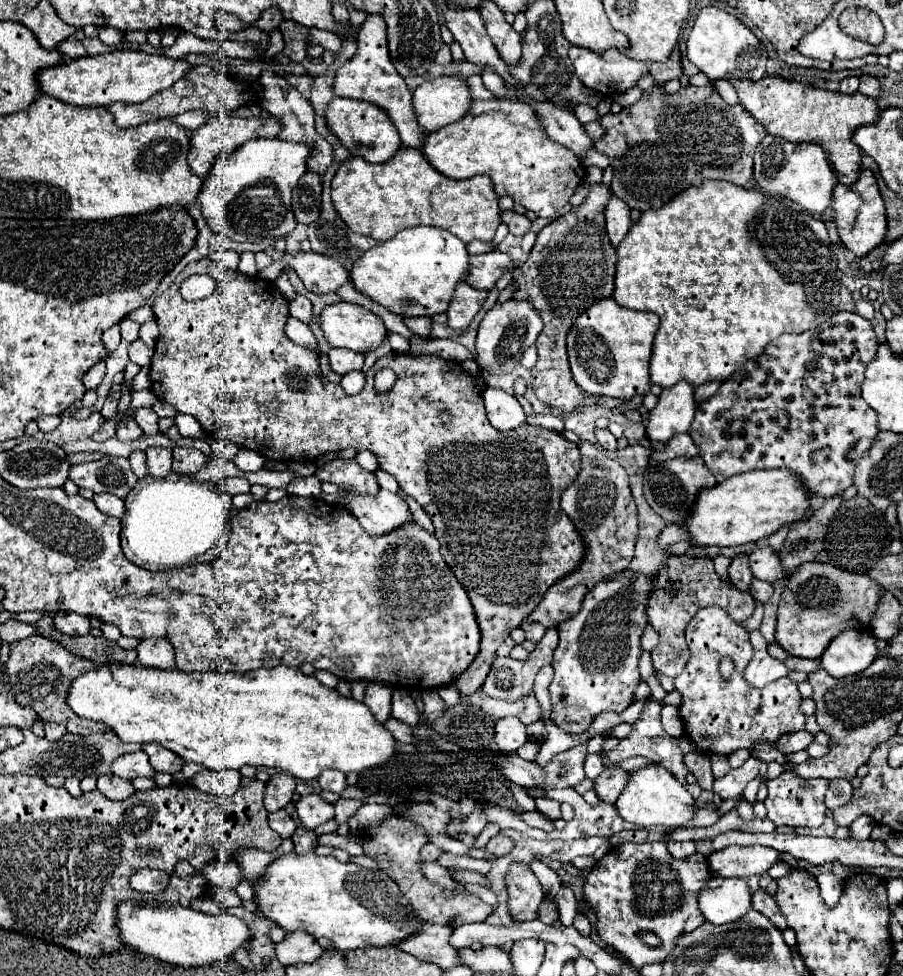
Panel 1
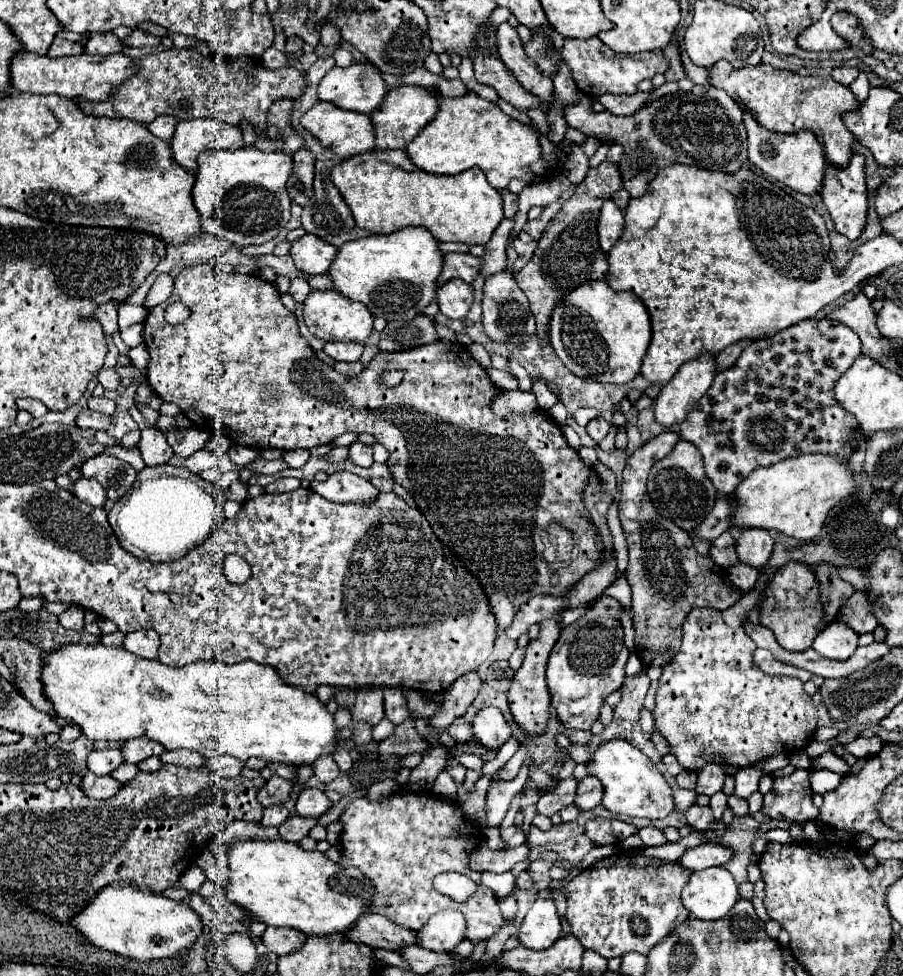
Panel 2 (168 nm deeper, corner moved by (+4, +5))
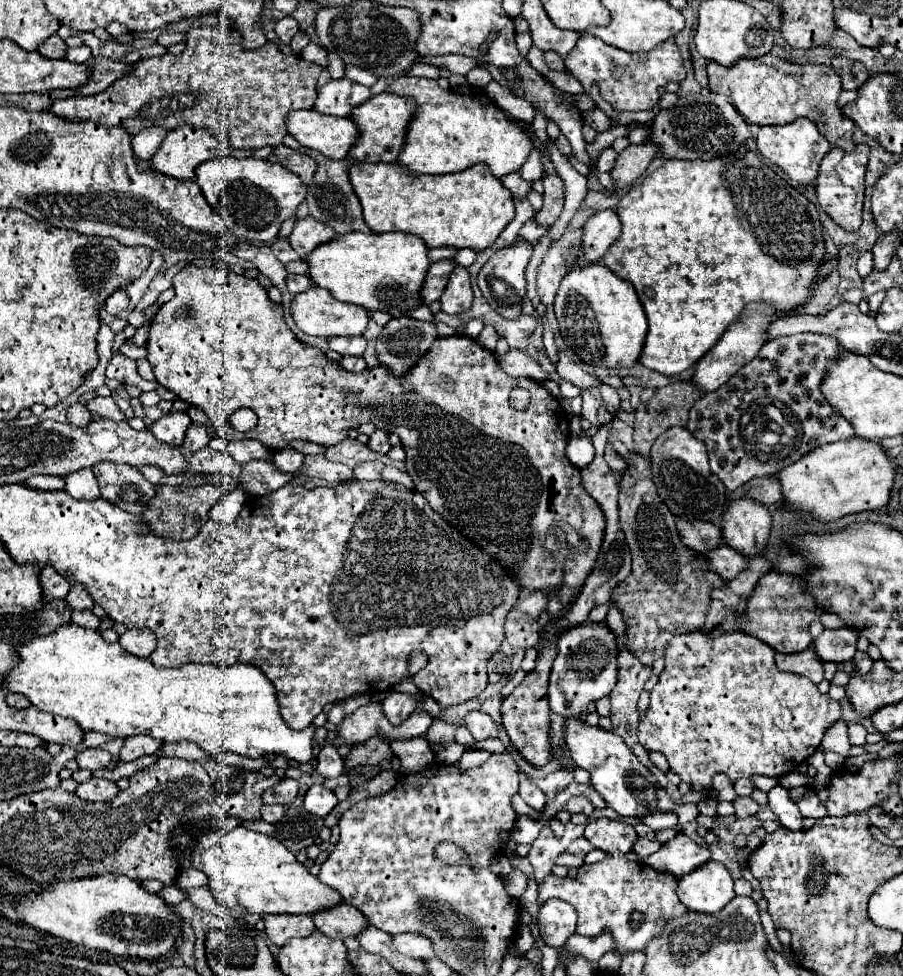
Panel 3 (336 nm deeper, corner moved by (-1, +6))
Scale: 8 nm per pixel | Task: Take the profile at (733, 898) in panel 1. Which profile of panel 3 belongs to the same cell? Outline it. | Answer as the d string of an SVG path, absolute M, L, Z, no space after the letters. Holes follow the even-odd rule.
M707 861L703 867L679 877L677 897L689 911L717 913L735 897L733 879L725 865Z

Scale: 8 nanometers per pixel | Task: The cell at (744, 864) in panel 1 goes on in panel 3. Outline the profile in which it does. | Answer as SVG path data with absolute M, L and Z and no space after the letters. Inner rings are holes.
M677 833L657 853L649 855L645 863L649 867L655 867L655 871L683 877L695 871L699 865L703 865L709 859L711 859L711 853L707 847L701 847L695 841L691 841L687 835Z

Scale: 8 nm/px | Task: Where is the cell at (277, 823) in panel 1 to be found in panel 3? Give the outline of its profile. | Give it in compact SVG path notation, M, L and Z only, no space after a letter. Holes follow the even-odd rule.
M263 805L261 807L261 819L267 823L277 823L285 813L285 805Z

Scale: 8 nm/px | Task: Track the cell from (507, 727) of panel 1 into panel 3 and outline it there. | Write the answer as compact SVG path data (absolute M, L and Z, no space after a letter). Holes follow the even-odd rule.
M471 711L465 715L463 725L471 731L471 735L479 741L479 739L487 739L487 737L497 737L497 725L493 723L493 719L481 711Z

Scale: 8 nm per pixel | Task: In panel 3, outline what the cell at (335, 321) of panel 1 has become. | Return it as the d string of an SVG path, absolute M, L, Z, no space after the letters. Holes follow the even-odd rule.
M315 285L293 297L291 315L297 323L297 327L305 335L325 337L325 339L331 339L331 337L337 337L337 335L361 335L365 331L367 323L369 323L369 313L363 307L337 301L325 289L315 287Z

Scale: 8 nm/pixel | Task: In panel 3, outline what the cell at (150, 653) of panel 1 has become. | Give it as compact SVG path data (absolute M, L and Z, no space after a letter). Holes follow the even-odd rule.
M129 629L119 637L123 649L135 657L149 657L155 649L155 633L151 629Z

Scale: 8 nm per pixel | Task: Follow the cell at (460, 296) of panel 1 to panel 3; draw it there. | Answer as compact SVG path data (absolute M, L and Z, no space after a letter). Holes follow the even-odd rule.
M455 267L449 275L449 281L447 281L447 287L441 295L441 305L443 305L443 311L445 313L463 313L471 307L473 303L473 289L471 289L471 283L469 283L469 273L465 267Z

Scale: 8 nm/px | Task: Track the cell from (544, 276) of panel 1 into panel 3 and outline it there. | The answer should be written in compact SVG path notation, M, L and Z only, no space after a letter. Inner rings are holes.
M649 139L641 145L629 145L625 151L619 153L617 163L611 171L613 183L625 191L629 189L651 165L651 161L657 157L659 151L655 151L655 143L651 143Z

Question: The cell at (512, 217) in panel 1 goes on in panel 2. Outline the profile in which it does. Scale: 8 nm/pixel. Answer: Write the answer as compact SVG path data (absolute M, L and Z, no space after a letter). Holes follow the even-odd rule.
M500 190L502 200L504 200L504 216L506 218L514 218L518 212L518 196L508 192L508 190Z

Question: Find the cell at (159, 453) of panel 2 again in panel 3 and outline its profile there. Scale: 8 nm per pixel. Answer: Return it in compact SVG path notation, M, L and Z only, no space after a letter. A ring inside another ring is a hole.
M167 413L151 425L151 433L167 445L179 447L183 445L185 431L189 425L191 425L191 419L187 413Z

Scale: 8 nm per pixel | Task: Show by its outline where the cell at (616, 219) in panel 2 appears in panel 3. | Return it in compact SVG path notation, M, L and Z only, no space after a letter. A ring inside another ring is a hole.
M613 209L595 213L583 227L581 237L581 263L595 263L603 259L605 251L621 233L621 221Z

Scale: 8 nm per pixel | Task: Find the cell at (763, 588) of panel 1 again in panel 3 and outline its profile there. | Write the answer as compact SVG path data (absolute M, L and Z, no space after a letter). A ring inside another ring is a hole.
M725 543L715 547L715 551L709 551L705 557L707 557L709 569L719 573L725 581L735 579L743 569L747 569L747 561L743 559L743 555L727 547Z

